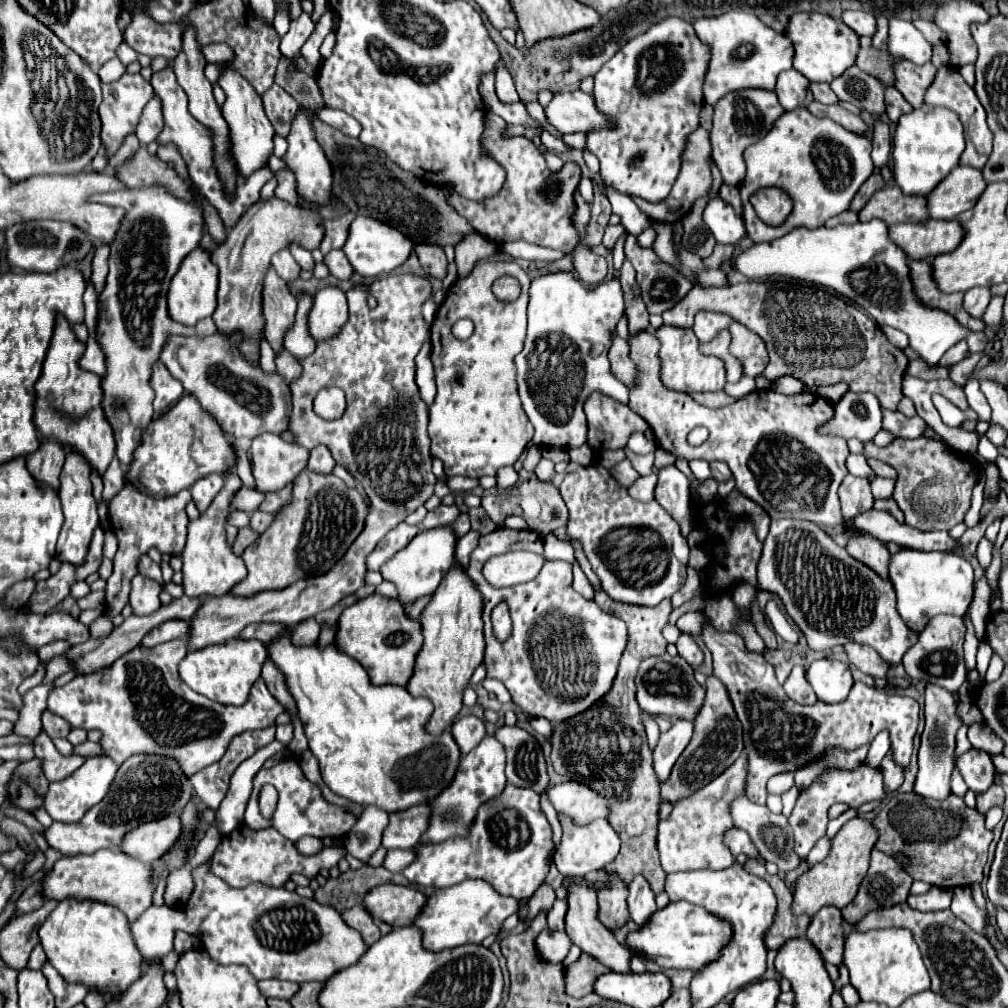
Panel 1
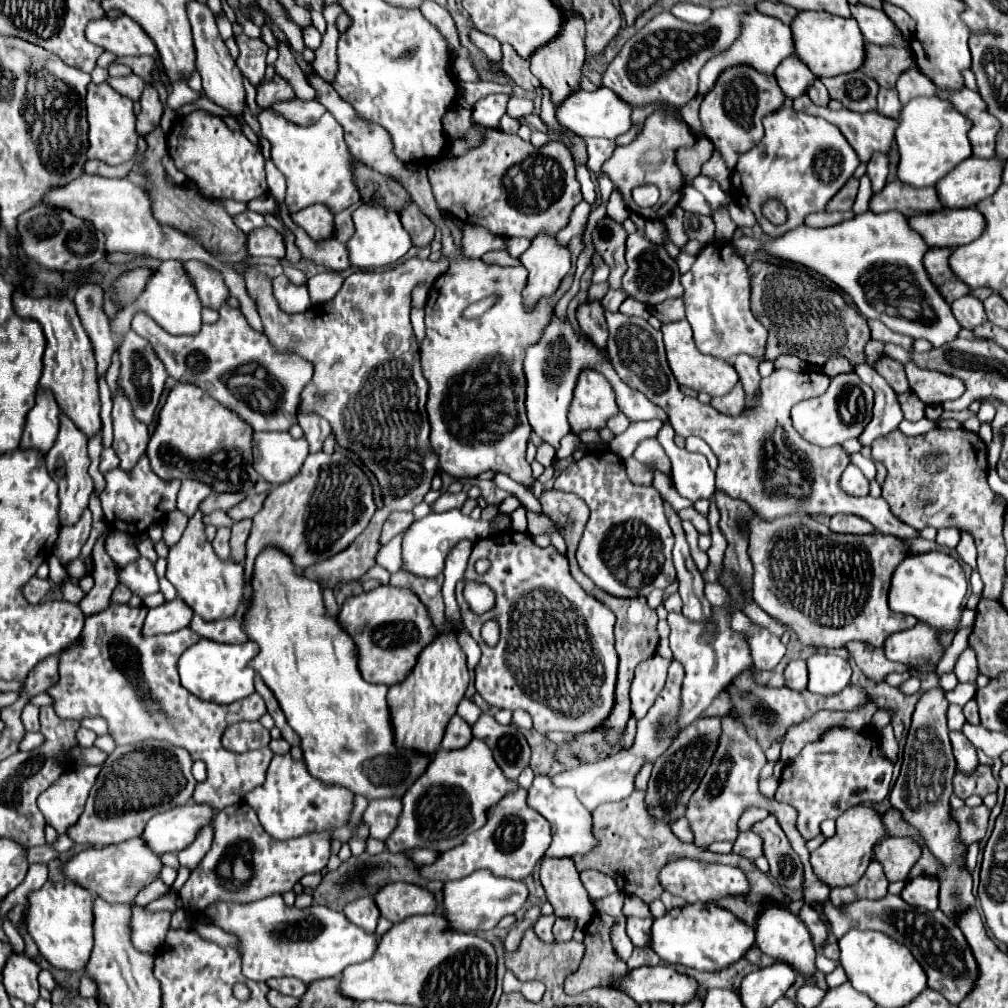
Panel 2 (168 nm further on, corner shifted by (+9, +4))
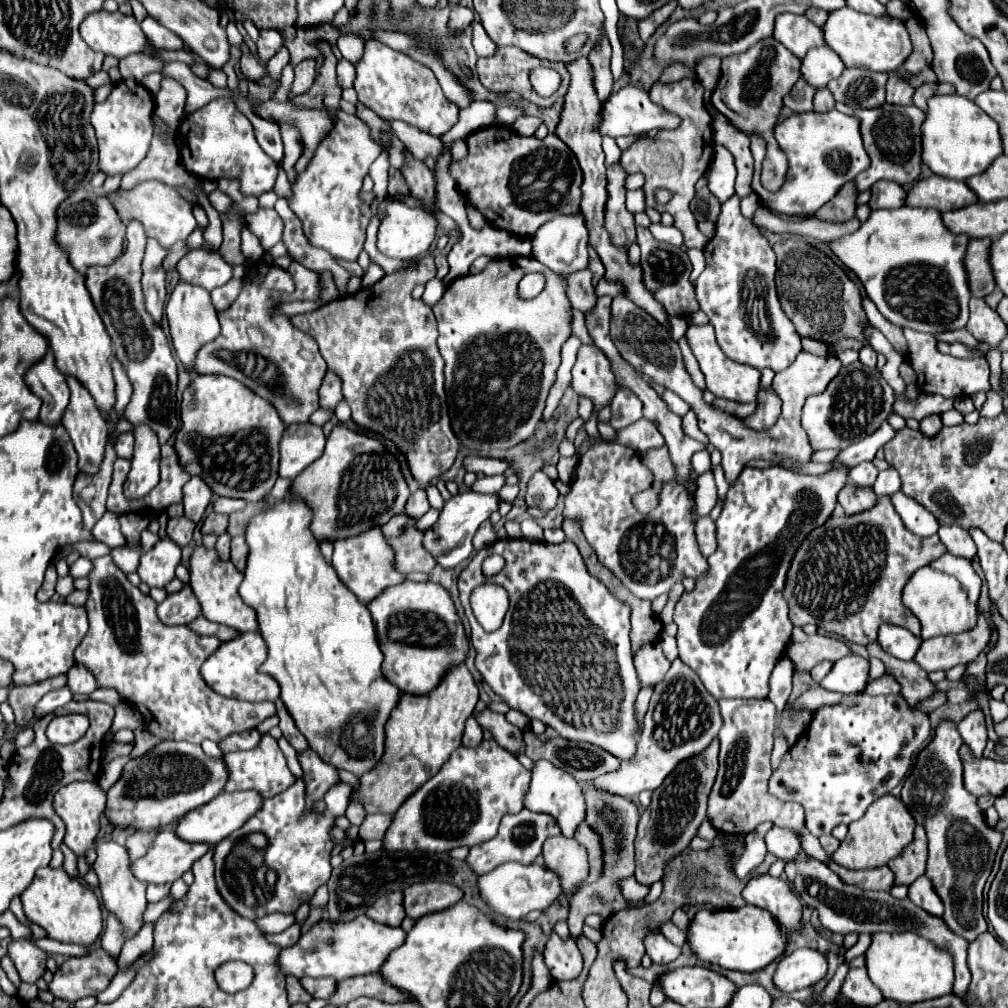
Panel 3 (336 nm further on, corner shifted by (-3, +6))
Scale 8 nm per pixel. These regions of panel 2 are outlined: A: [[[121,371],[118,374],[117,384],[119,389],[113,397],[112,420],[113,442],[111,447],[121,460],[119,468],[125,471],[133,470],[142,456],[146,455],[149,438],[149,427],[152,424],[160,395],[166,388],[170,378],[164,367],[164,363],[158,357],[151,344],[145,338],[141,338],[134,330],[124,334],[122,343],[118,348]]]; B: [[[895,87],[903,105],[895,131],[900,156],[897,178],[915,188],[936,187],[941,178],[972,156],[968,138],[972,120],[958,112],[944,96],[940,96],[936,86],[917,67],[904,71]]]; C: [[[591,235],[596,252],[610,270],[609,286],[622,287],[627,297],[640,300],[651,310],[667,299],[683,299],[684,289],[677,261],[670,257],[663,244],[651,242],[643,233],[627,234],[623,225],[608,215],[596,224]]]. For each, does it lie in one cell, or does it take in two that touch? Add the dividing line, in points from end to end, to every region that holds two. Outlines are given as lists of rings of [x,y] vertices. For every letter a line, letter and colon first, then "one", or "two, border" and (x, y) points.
A: two, border (119, 389), (130, 402), (132, 412), (146, 425)
B: two, border (939, 95), (912, 97), (903, 105)
C: two, border (629, 234), (624, 246), (626, 269), (620, 280), (621, 286)

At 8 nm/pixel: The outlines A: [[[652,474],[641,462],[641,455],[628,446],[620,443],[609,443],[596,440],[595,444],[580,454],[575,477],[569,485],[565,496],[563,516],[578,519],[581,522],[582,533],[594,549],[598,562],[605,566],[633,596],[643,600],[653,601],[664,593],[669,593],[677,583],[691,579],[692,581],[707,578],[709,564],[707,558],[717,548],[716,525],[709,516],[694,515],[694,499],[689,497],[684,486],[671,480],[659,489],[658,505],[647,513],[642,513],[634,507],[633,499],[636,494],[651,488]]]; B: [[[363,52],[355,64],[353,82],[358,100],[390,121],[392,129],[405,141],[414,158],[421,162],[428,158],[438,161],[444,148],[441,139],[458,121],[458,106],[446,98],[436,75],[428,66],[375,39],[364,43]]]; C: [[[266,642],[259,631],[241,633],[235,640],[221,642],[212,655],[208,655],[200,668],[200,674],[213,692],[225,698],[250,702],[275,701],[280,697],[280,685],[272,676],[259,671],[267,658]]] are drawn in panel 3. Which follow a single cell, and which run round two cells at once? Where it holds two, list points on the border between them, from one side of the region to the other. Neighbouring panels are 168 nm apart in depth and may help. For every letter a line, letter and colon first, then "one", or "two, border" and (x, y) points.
A: two, border (696, 517), (694, 523), (696, 543), (700, 553), (706, 558)
B: two, border (389, 120), (399, 119), (405, 121), (440, 139)
C: one

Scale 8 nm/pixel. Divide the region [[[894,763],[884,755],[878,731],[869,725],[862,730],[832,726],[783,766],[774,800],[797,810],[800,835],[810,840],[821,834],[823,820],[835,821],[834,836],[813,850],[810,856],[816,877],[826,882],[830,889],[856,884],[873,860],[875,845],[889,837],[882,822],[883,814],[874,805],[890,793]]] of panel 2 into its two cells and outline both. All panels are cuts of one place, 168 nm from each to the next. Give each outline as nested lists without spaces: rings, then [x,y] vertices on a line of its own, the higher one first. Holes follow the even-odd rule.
[[[872,725],[862,730],[854,730],[848,726],[832,726],[821,734],[820,738],[804,746],[794,759],[785,763],[774,800],[794,806],[798,814],[797,830],[807,841],[821,834],[823,820],[835,821],[852,806],[858,804],[874,806],[888,797],[894,763],[884,755],[878,731]]]
[[[858,804],[852,806],[835,820],[836,832],[822,846],[813,850],[810,863],[816,877],[826,882],[829,888],[846,887],[856,884],[873,860],[873,849],[886,837],[889,837],[882,816],[873,805]]]

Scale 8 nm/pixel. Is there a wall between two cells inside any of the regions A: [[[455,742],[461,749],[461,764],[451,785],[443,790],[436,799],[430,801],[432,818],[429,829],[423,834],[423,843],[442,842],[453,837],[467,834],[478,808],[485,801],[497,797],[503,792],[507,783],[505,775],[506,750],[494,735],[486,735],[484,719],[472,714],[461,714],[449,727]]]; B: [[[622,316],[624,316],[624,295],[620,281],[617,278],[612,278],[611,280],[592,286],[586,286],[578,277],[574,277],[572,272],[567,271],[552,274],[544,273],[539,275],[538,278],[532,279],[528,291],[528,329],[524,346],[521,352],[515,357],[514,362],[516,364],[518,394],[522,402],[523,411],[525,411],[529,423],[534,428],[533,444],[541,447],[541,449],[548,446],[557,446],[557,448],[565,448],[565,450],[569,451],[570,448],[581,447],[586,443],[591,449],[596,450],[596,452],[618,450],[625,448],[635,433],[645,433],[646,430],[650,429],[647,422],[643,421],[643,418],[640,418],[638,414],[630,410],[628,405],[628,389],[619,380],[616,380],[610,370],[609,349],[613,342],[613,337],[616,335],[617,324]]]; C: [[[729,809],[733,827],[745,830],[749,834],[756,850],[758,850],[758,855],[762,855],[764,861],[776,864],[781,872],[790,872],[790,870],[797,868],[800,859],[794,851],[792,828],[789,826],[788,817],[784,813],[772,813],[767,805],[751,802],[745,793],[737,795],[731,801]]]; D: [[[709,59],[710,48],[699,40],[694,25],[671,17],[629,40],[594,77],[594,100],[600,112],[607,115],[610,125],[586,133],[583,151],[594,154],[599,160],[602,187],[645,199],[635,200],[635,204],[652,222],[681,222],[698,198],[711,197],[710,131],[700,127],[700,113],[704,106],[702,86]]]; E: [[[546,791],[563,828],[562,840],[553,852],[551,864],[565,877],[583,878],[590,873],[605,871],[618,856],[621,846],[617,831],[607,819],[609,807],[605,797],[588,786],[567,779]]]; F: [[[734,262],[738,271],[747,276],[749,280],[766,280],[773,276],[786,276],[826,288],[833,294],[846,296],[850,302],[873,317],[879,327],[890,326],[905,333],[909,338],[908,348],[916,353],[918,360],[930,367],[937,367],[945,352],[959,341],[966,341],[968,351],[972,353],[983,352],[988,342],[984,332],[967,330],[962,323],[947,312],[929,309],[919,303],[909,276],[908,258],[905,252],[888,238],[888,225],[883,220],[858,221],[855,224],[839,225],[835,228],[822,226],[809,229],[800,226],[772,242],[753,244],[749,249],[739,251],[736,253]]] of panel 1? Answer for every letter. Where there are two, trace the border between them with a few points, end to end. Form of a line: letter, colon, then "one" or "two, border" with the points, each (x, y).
A: two, border (486, 735), (474, 748), (462, 755)
B: two, border (627, 405), (620, 403), (603, 392), (595, 391), (583, 404), (587, 426), (586, 443)
C: one
D: two, border (700, 128), (695, 129), (686, 140), (680, 169), (670, 192), (658, 201), (645, 200)
E: two, border (558, 815), (566, 816), (577, 825), (584, 825), (599, 817), (606, 818)
F: one

